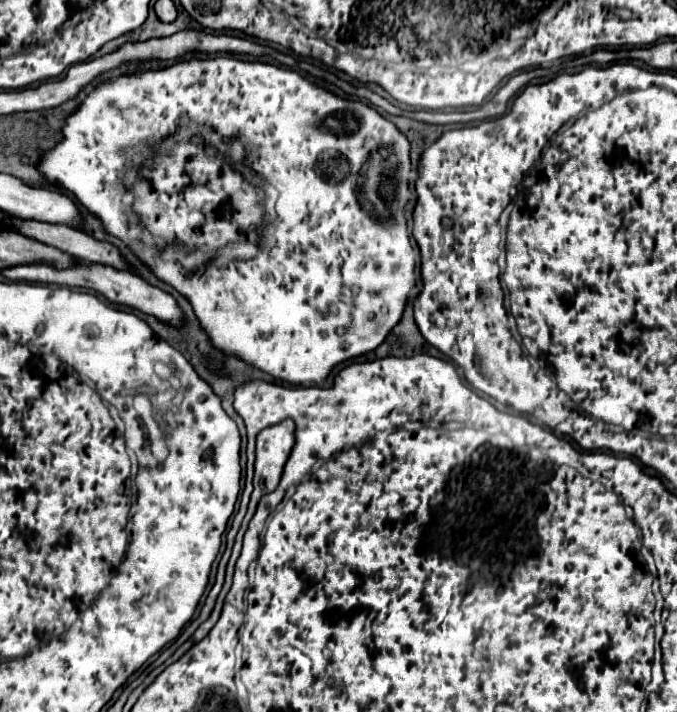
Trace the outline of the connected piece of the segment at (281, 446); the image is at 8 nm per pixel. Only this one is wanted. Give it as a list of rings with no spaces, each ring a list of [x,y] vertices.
[[[285,419],[273,427],[263,429],[257,435],[257,459],[255,459],[255,477],[253,477],[253,495],[249,507],[253,509],[261,495],[275,491],[279,485],[283,467],[295,445],[295,423]]]

